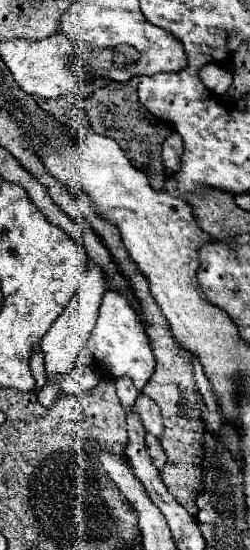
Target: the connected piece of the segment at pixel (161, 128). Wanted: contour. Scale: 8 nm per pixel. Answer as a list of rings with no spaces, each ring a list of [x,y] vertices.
[[[135,78],[127,84],[109,82],[105,88],[95,90],[93,96],[83,102],[83,108],[87,112],[91,130],[101,136],[113,138],[119,144],[119,148],[125,152],[129,162],[147,174],[149,184],[155,190],[163,190],[165,188],[165,166],[163,166],[163,158],[161,158],[161,148],[163,148],[165,138],[173,132],[173,128],[167,122],[149,114],[143,108],[143,104],[139,104],[137,92],[135,92],[137,80],[139,78]]]

